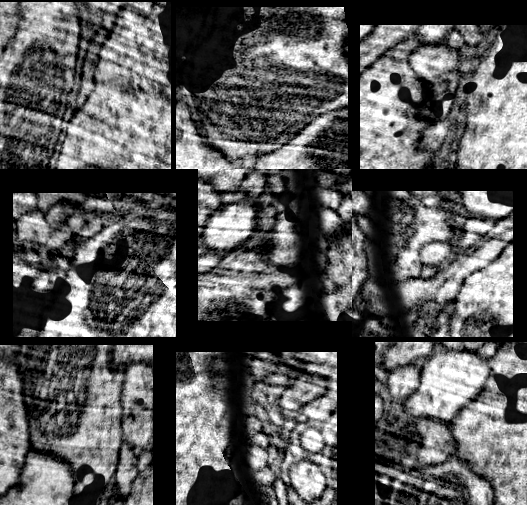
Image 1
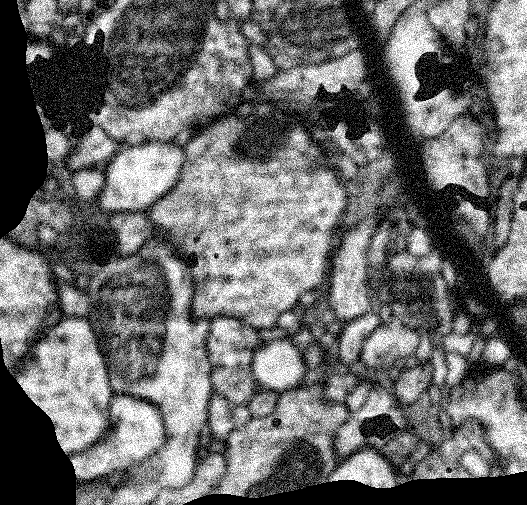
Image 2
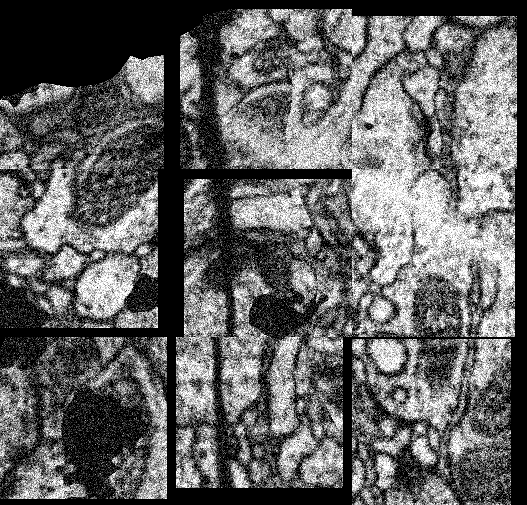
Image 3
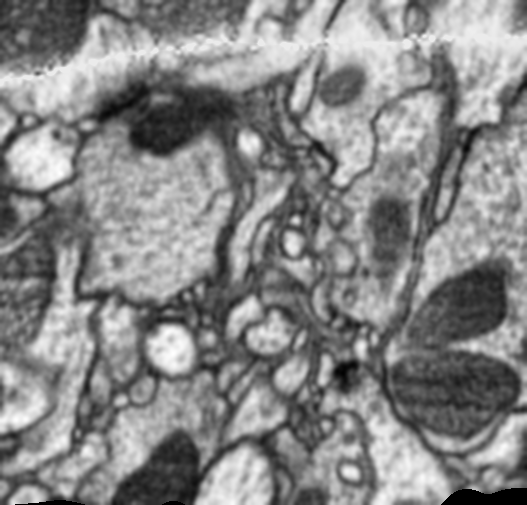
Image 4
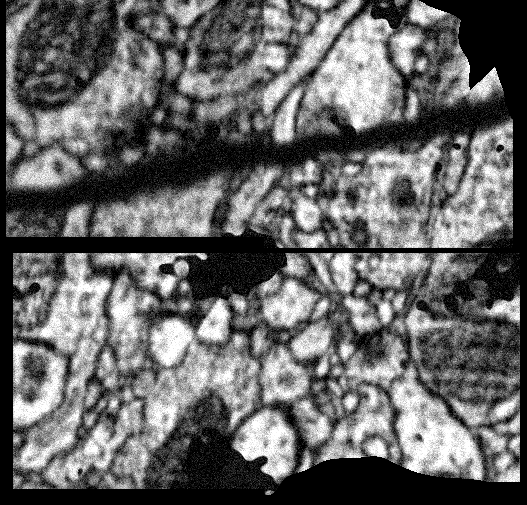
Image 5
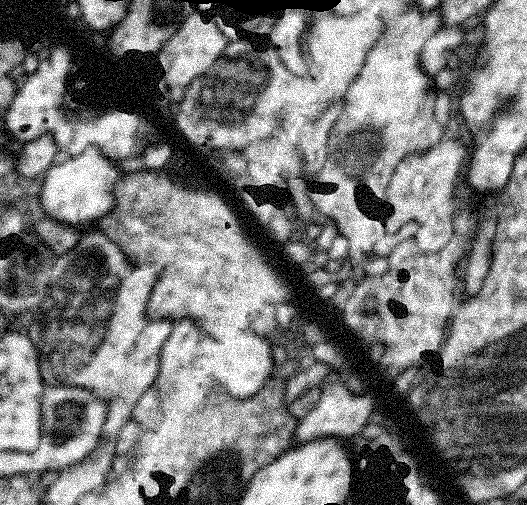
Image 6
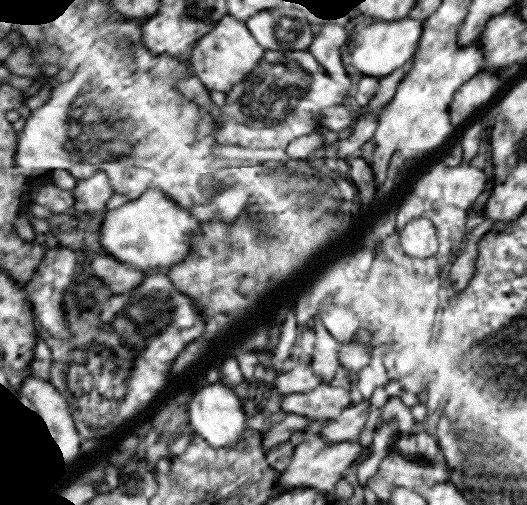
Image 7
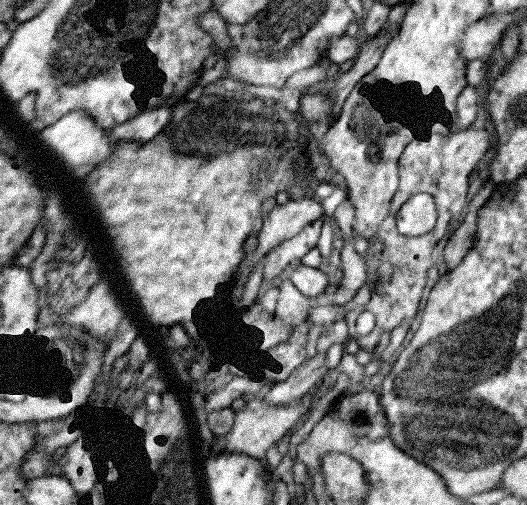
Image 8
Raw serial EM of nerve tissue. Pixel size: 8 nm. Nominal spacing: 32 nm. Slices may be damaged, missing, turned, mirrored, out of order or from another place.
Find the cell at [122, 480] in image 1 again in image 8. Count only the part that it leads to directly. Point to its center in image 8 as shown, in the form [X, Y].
[139, 352]

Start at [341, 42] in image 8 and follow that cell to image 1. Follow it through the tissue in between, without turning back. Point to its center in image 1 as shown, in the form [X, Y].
[439, 252]

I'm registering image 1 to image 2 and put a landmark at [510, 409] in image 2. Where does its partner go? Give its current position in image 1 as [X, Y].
[189, 135]

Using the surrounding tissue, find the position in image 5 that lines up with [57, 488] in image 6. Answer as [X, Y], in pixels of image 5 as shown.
[28, 447]

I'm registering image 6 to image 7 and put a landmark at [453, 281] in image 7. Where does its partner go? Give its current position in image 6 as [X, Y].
[468, 278]

